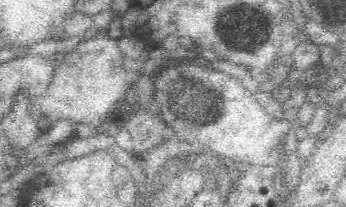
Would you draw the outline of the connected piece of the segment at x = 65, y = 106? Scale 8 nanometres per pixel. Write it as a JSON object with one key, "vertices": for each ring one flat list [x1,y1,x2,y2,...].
{"vertices":[[104,33,102,37,95,35,94,39,80,42,68,57,60,61,54,81,42,96,28,103,27,114,36,124,44,121,52,124,58,124,58,121,68,122,72,128,68,142,84,139,78,135,80,125,94,129,94,136,98,136,100,131,109,127,112,118,108,111,116,107,116,99,124,100,126,97,126,85,126,66,119,42,109,36,104,37]]}

